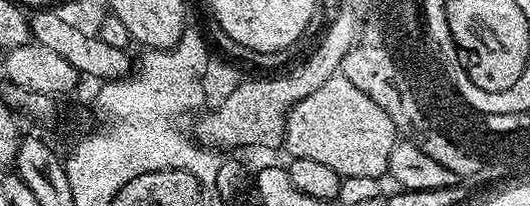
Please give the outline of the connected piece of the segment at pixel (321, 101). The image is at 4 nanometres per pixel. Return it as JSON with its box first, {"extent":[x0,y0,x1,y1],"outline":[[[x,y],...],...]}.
{"extent":[284,73,399,180],"outline":[[[341,73],[323,81],[323,85],[315,89],[315,93],[303,97],[303,101],[294,105],[285,116],[284,150],[289,150],[288,154],[295,159],[307,157],[311,161],[320,161],[344,178],[369,177],[380,180],[389,170],[389,154],[398,139],[399,129],[393,124],[391,117],[383,113],[383,109],[379,109],[379,105],[375,105],[375,101],[371,101],[367,93],[356,88]]]}

